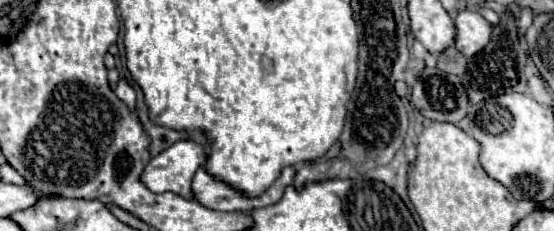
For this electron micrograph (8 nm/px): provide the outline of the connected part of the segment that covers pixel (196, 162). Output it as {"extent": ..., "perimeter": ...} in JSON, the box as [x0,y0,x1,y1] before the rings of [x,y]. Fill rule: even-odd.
{"extent":[140,140,204,200],"perimeter":[[[182,140],[152,158],[140,174],[140,180],[150,192],[170,190],[192,200],[190,182],[198,166],[202,166],[204,162],[204,148],[198,142]]]}

